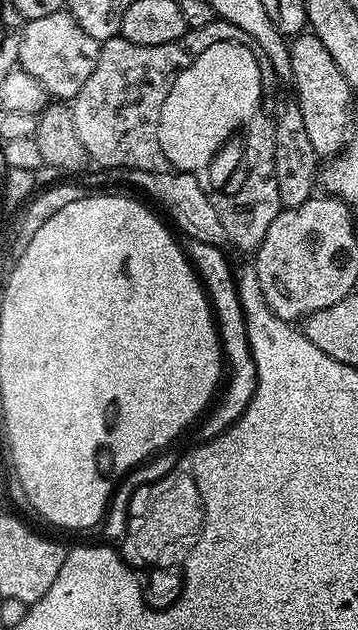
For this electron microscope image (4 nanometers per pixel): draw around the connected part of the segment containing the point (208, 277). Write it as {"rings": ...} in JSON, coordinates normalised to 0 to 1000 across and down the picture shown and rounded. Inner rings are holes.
{"rings":[[[525,381],[520,387],[522,413],[534,416],[587,476],[595,502],[612,524],[617,559],[640,581],[640,592],[645,586],[645,606],[637,608],[634,619],[628,619],[628,611],[628,616],[609,625],[606,635],[587,644],[584,654],[564,663],[561,673],[553,676],[553,681],[559,679],[553,698],[573,702],[617,692],[640,676],[662,671],[662,665],[673,665],[673,659],[690,651],[707,627],[718,621],[718,583],[684,525],[684,500],[673,494],[673,481],[662,468],[651,421],[634,416],[634,408],[620,402],[617,397],[623,395],[612,389],[587,389],[545,381]]]}

